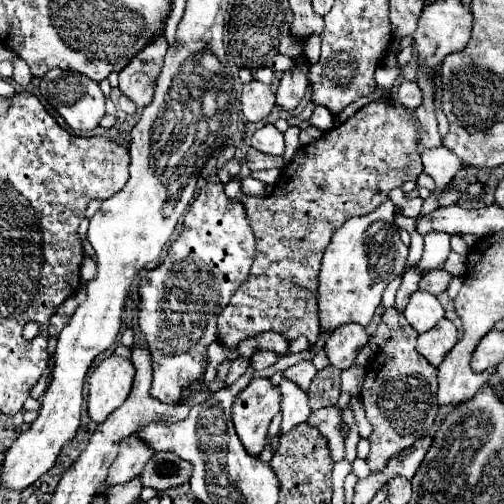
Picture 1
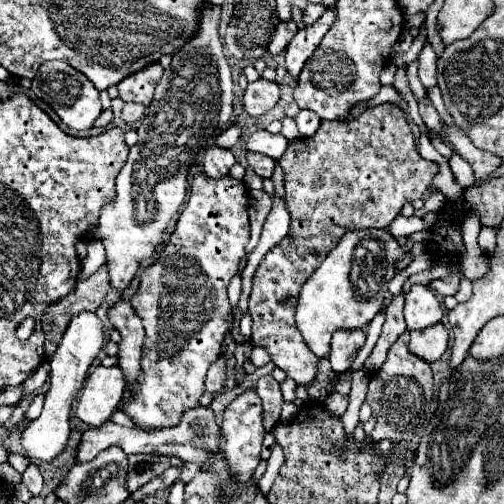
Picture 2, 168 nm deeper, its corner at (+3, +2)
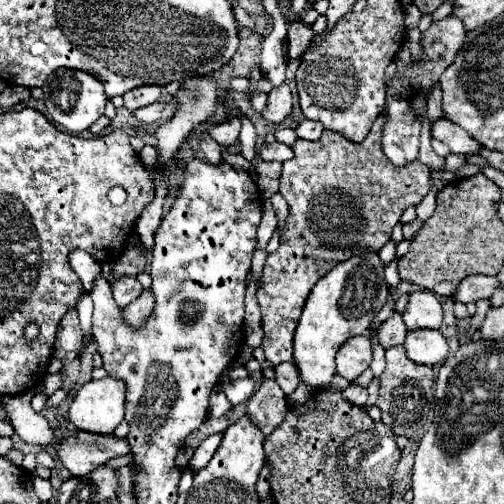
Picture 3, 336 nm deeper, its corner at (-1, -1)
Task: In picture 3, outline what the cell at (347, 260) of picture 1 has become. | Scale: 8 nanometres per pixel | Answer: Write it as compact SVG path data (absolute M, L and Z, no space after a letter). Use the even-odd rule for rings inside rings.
M369 252L337 264L315 284L305 302L293 338L293 358L303 384L309 388L321 388L329 384L335 376L335 354L339 346L345 340L367 332L371 318L383 308L387 300L389 288L385 284L383 272L385 266L379 264L379 256Z

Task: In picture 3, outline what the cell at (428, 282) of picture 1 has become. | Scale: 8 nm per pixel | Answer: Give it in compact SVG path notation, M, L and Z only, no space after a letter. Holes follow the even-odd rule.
M467 276L463 284L459 284L459 292L455 292L455 302L477 302L481 298L491 300L493 290L499 286L499 280L495 276Z

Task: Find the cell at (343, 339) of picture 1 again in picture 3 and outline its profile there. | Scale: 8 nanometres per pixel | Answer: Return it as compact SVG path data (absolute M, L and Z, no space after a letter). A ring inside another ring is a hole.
M367 336L347 340L337 352L337 374L353 382L371 364L371 344Z

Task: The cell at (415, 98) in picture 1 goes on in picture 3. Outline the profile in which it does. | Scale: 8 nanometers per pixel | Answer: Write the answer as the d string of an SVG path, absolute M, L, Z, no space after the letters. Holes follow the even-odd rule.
M437 120L431 128L431 134L433 138L447 144L453 154L479 154L481 150L481 144L471 134L455 124L447 124L447 120Z

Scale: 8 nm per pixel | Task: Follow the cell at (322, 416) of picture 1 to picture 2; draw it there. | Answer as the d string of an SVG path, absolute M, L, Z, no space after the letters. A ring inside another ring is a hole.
M333 391L333 393L329 393L329 397L325 399L325 409L327 409L331 415L335 415L335 417L343 417L343 413L347 411L347 403L349 403L347 397L343 397L343 395L339 395L337 391Z

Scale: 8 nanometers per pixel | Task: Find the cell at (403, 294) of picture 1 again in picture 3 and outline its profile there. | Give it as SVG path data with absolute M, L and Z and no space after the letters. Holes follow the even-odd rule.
M395 312L391 318L387 318L387 320L381 324L381 328L379 328L379 344L381 344L385 350L391 348L391 346L403 344L405 336L407 336L407 328L405 328L405 324L403 324L403 320L401 320L401 314L397 314L397 312Z

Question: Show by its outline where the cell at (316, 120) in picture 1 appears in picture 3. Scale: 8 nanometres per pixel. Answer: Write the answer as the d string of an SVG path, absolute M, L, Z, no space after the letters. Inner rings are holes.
M303 120L303 122L297 126L295 132L297 132L299 138L315 142L315 140L319 140L319 136L321 136L321 132L323 132L323 126L321 126L319 122L313 122L313 120Z

